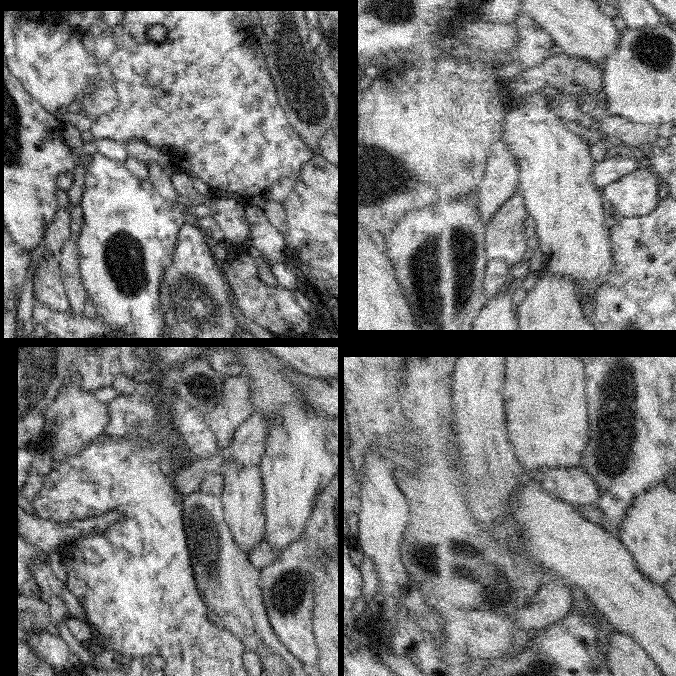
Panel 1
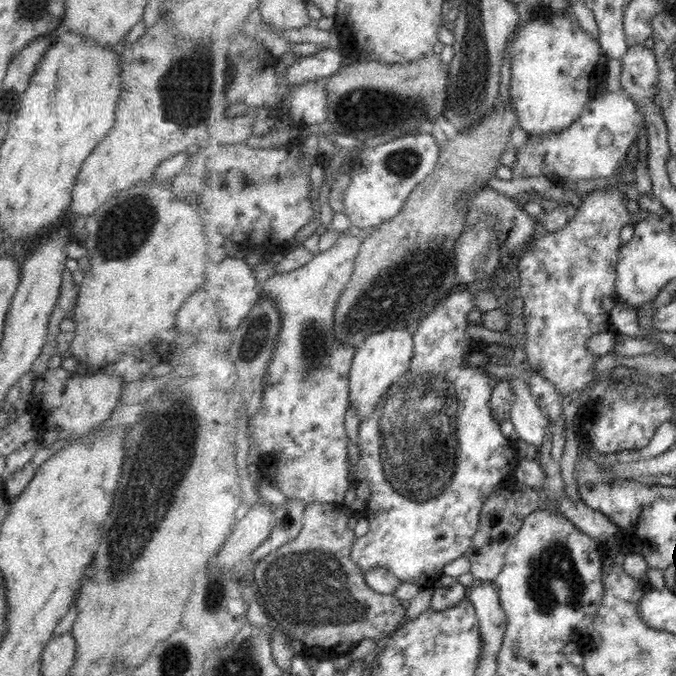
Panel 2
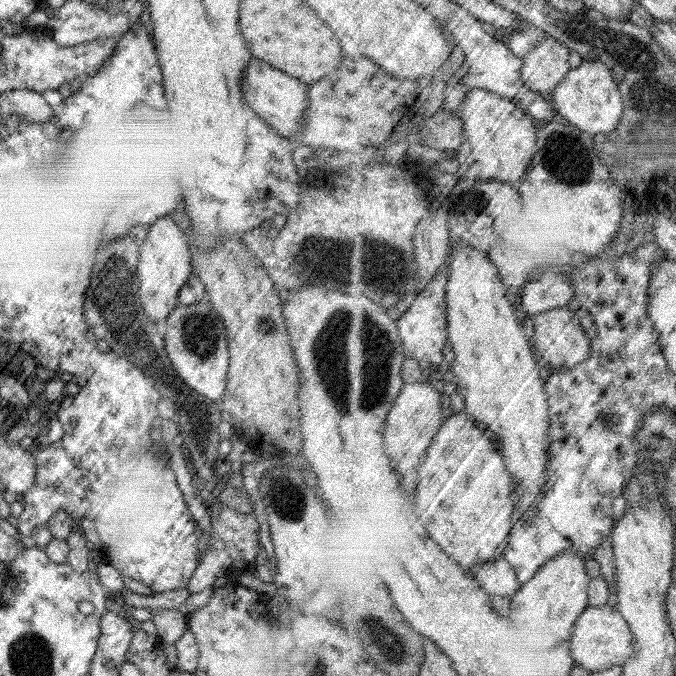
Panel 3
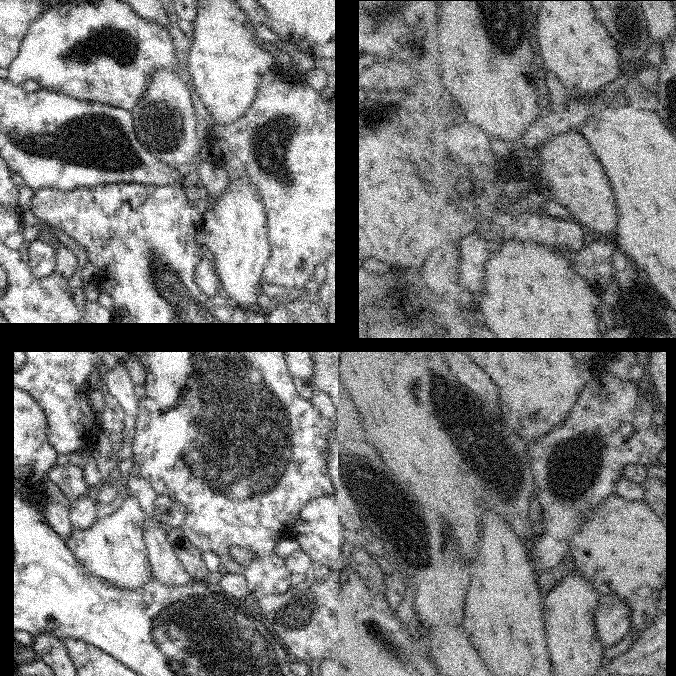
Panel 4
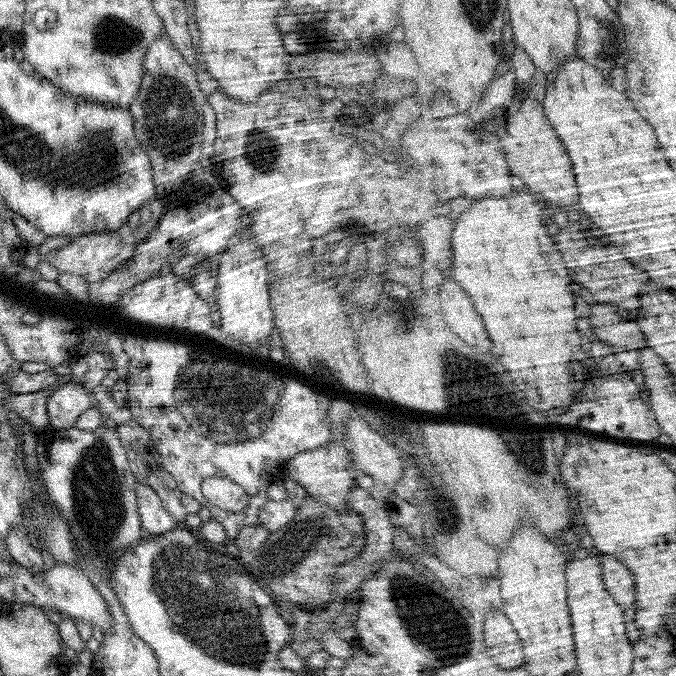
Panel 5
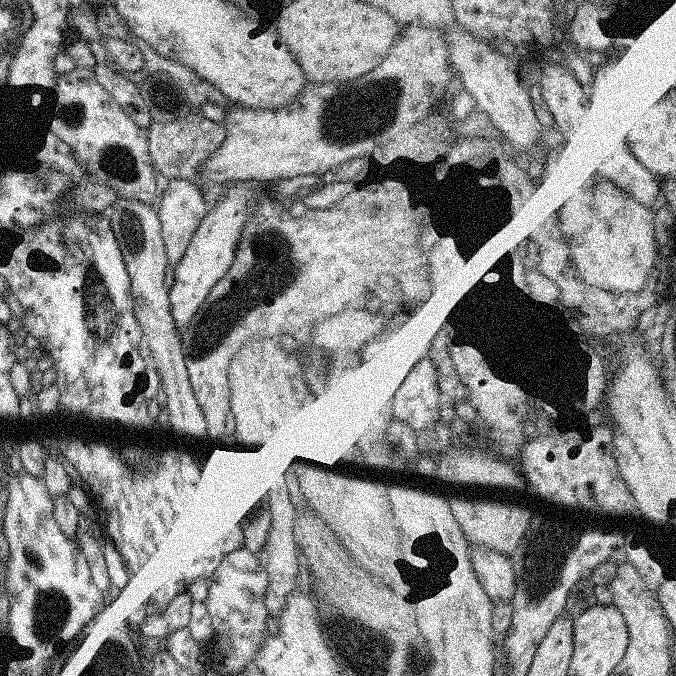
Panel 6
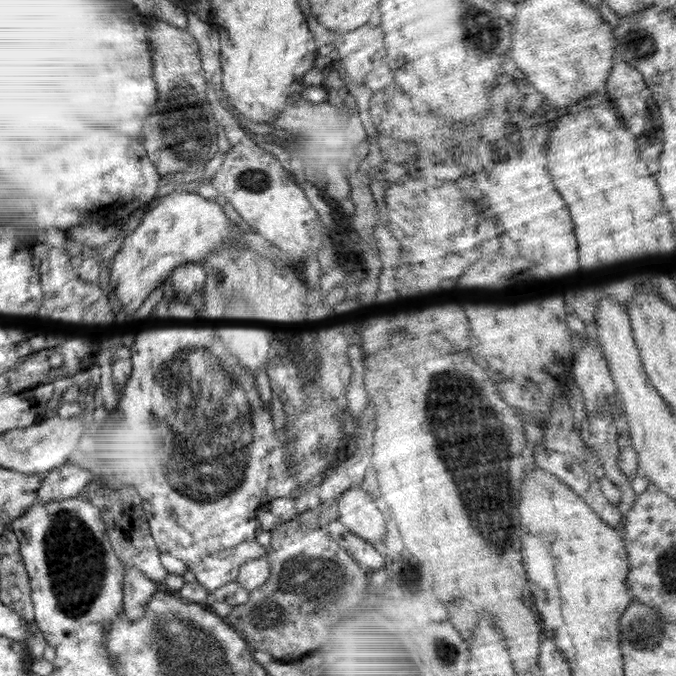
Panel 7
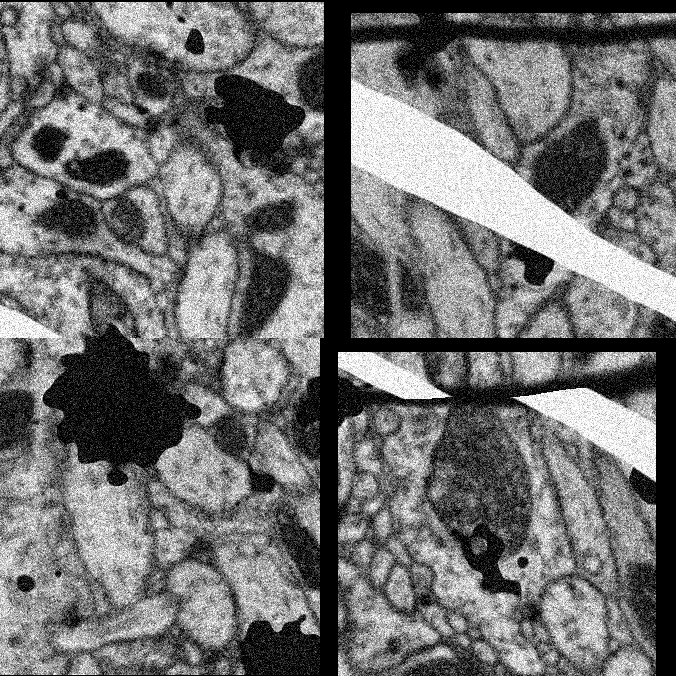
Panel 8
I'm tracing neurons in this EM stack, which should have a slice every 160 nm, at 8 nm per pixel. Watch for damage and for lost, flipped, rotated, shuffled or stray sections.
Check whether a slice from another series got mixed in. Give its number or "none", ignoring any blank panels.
none

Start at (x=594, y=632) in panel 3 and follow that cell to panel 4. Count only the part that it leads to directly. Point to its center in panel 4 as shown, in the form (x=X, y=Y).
(x=625, y=549)

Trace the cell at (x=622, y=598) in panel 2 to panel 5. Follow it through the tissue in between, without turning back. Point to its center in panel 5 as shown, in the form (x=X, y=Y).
(x=25, y=644)

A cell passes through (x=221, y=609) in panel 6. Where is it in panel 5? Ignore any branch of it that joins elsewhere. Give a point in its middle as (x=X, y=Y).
(x=326, y=475)

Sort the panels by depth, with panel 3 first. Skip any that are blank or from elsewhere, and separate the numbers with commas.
3, 1, 6, 8, 4, 5, 7, 2

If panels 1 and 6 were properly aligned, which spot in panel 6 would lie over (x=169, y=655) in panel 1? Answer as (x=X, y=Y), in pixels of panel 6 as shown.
(x=76, y=365)

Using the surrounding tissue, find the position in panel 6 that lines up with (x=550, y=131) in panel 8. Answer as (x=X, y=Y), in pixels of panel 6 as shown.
(x=523, y=527)

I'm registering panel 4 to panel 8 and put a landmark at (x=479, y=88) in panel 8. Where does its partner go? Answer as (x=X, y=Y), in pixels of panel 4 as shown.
(x=484, y=396)

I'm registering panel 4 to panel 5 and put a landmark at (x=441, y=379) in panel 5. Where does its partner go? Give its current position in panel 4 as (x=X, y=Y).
(x=431, y=404)

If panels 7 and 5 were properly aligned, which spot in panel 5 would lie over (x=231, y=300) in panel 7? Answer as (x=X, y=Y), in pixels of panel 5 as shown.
(x=236, y=279)

